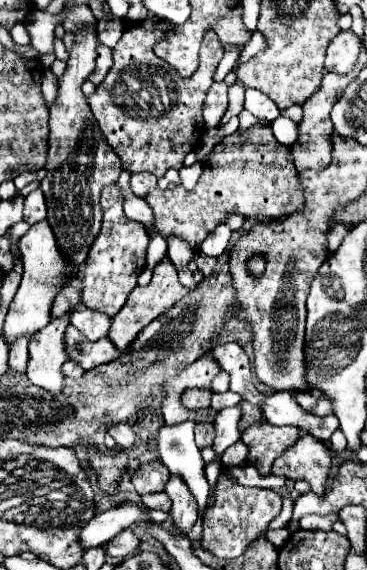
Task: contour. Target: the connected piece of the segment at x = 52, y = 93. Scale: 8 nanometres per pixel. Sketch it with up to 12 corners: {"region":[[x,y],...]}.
{"region":[[50,71],[42,75],[46,107],[58,97],[58,79]]}

